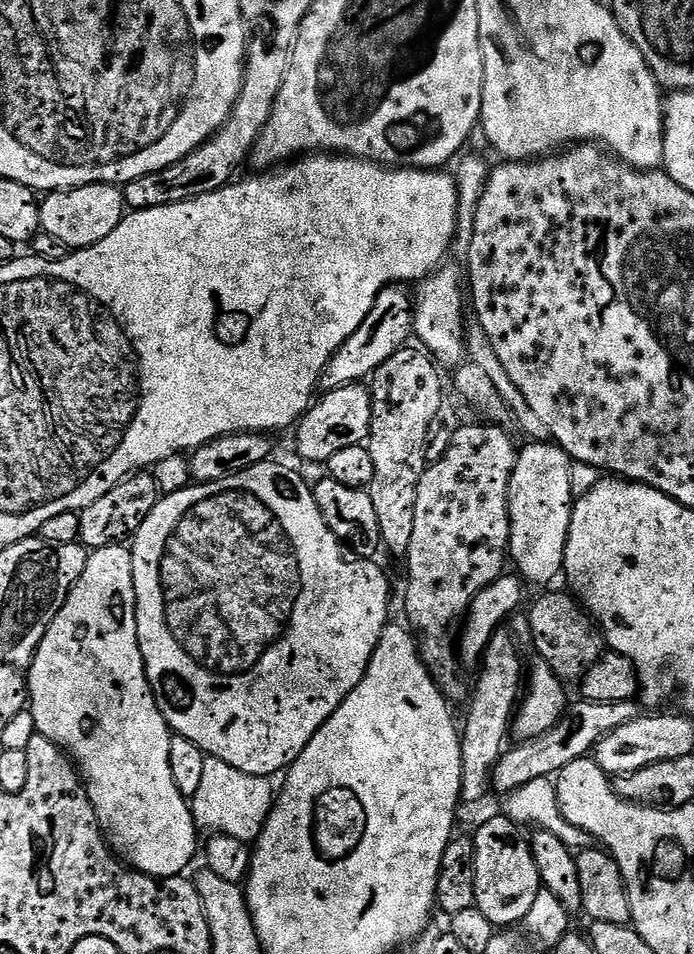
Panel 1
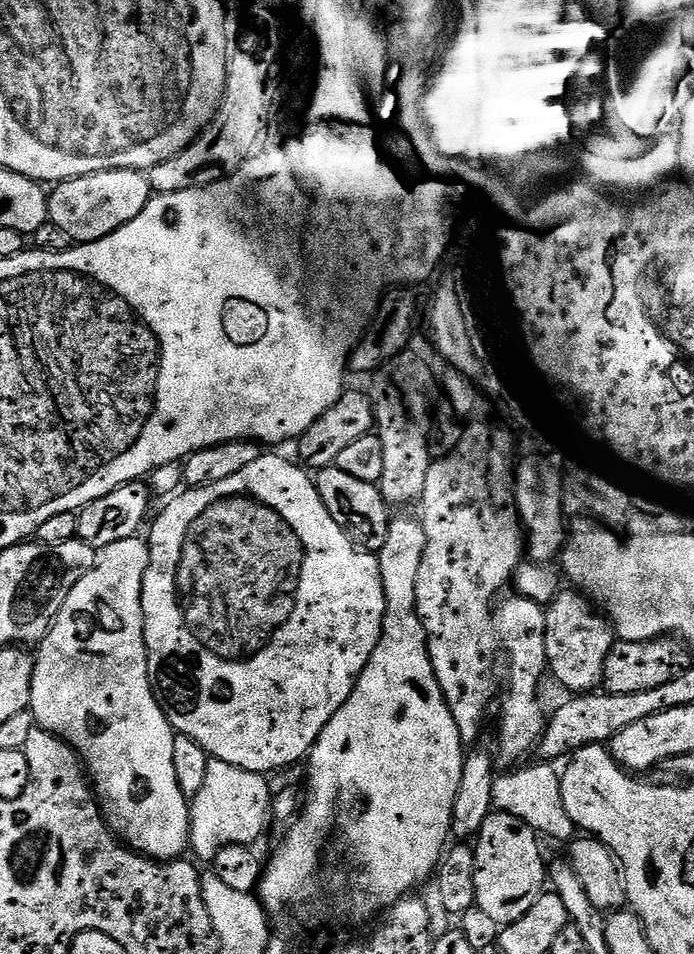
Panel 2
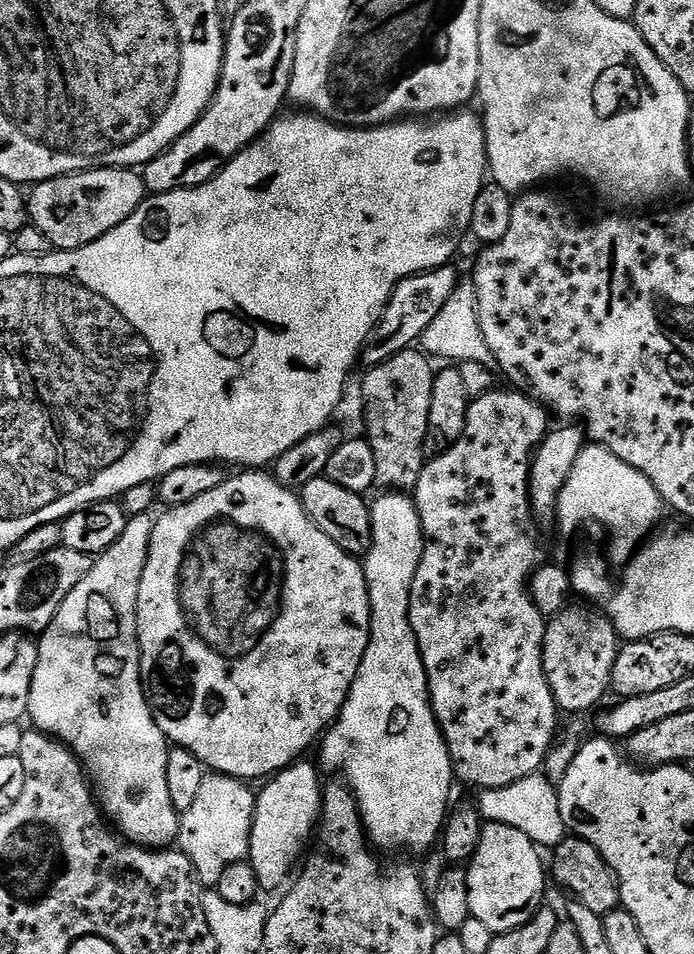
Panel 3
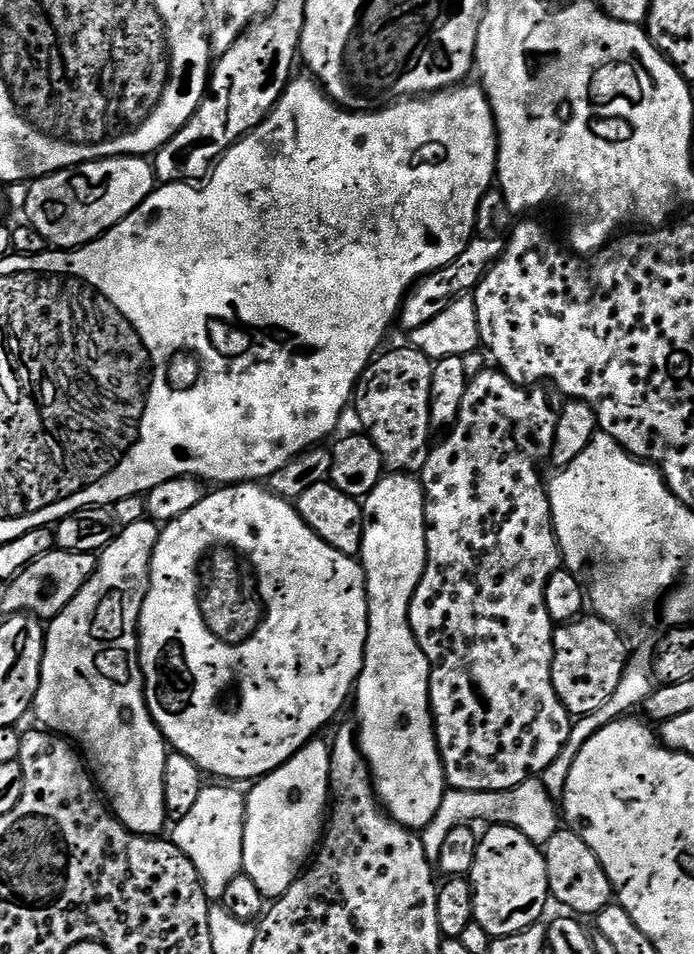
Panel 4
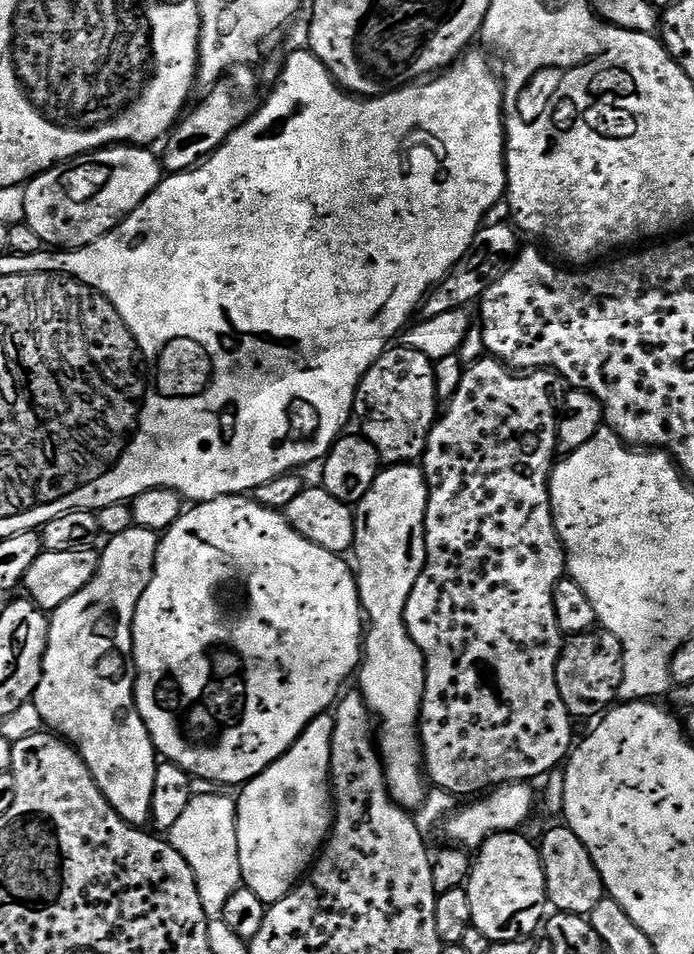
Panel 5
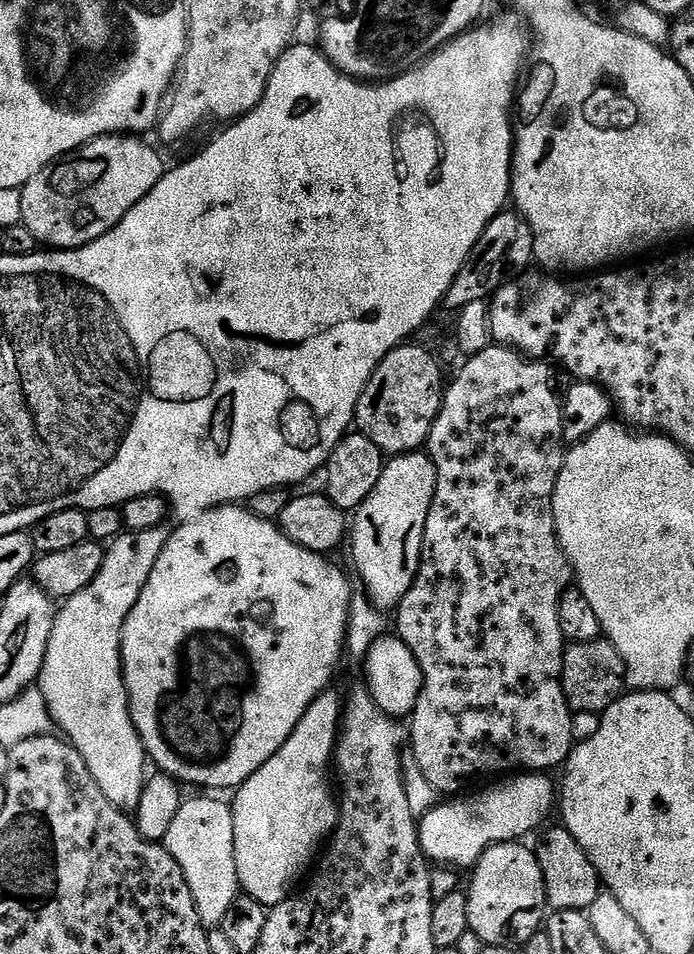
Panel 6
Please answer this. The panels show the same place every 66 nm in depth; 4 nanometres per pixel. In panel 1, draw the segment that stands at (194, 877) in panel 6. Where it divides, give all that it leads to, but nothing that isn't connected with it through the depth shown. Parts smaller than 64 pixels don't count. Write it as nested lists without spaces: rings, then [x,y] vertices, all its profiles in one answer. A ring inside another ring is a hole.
[[[208,756],[202,766],[202,782],[190,797],[195,827],[205,828],[205,833],[208,834],[221,832],[230,838],[255,842],[260,837],[260,832],[274,803],[272,783],[269,777],[234,770],[230,762],[222,762],[222,758]]]

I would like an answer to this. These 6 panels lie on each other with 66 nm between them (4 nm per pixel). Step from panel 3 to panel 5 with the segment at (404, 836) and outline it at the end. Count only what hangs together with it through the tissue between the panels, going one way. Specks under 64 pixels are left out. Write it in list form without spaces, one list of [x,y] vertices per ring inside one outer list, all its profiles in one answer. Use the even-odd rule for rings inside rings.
[[[419,463],[394,464],[385,467],[374,478],[374,486],[355,505],[356,514],[356,556],[354,571],[356,585],[360,591],[360,606],[366,613],[366,631],[362,645],[362,659],[358,669],[360,685],[358,691],[368,703],[373,717],[378,721],[378,747],[384,761],[384,773],[388,779],[388,792],[403,808],[416,810],[424,801],[426,793],[426,773],[424,754],[420,746],[420,707],[426,686],[426,666],[422,650],[410,638],[404,621],[406,602],[418,574],[422,574],[426,562],[426,542],[424,541],[424,515],[428,505],[429,486]]]

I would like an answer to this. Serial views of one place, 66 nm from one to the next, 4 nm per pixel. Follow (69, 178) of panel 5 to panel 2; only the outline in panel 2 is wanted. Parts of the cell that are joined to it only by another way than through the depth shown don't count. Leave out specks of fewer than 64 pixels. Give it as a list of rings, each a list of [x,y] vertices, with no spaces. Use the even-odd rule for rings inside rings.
[[[95,172],[79,176],[73,180],[62,180],[55,185],[56,188],[46,200],[46,220],[53,224],[64,236],[69,236],[73,245],[89,244],[95,240],[101,240],[116,232],[127,222],[136,217],[138,211],[138,201],[136,195],[132,192],[132,187],[128,181],[127,175],[122,172]]]

